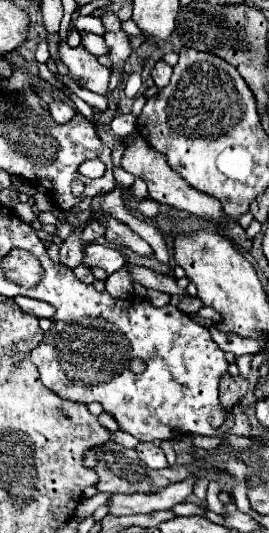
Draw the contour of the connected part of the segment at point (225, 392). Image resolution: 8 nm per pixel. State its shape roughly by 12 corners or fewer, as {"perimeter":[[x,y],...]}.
{"perimeter":[[223,376],[219,402],[233,408],[249,390],[241,376]]}

